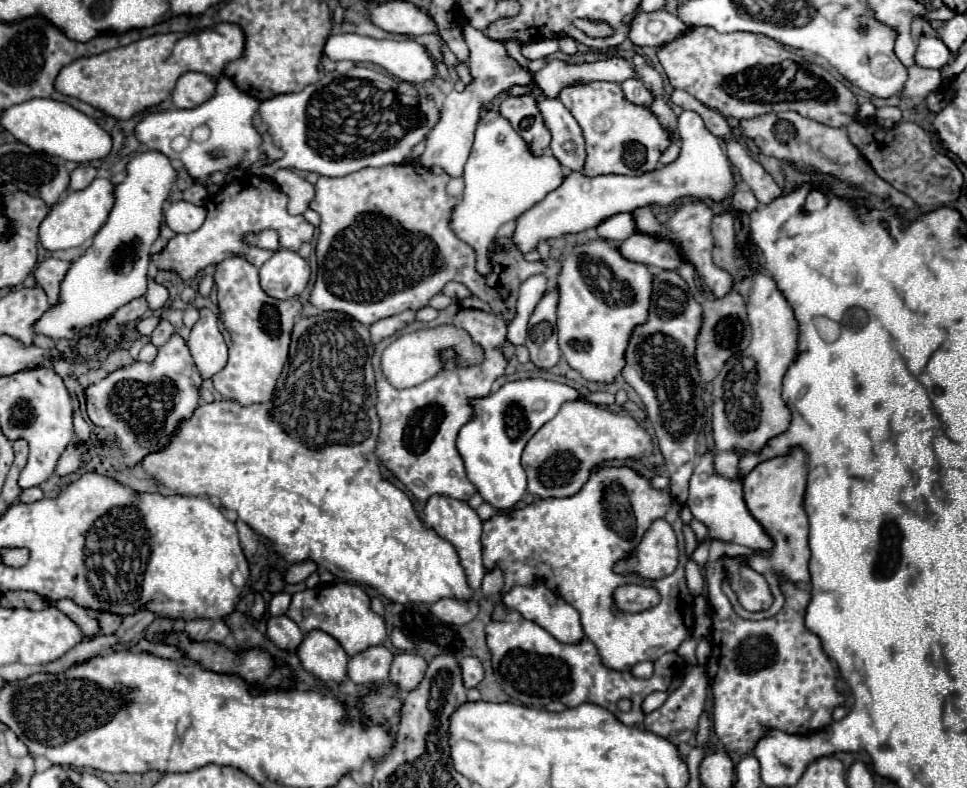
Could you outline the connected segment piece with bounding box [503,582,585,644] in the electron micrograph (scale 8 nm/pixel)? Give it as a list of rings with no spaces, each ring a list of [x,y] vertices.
[[[541,582],[535,586],[535,588],[529,588],[529,586],[515,586],[509,594],[503,596],[503,602],[517,610],[519,614],[523,614],[527,620],[533,620],[537,622],[539,626],[543,626],[549,634],[553,634],[559,642],[565,642],[565,644],[575,644],[575,642],[581,642],[585,638],[583,634],[583,626],[581,626],[581,620],[579,620],[579,612],[563,602],[563,598],[559,598],[555,592],[551,592],[549,588],[545,588]]]

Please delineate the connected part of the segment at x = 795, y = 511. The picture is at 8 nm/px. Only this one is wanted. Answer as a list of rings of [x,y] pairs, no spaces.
[[[793,450],[787,456],[767,460],[759,464],[749,476],[743,478],[743,494],[745,502],[751,510],[751,514],[761,522],[761,526],[767,530],[767,534],[773,538],[775,548],[763,556],[751,554],[749,556],[749,566],[759,572],[767,584],[771,586],[773,594],[773,604],[765,612],[747,612],[743,606],[739,606],[737,596],[733,594],[731,586],[723,582],[723,592],[731,600],[735,612],[741,618],[747,620],[763,620],[775,616],[783,608],[783,594],[779,590],[781,580],[791,580],[791,582],[809,582],[809,544],[807,544],[807,534],[809,534],[809,520],[803,510],[803,494],[805,494],[805,484],[807,484],[807,456],[801,450]]]

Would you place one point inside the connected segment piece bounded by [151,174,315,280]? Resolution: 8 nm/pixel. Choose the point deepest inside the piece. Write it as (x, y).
(252, 204)

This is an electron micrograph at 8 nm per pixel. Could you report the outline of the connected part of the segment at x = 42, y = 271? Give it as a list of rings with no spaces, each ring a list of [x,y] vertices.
[[[49,258],[49,260],[41,262],[35,270],[35,280],[47,292],[51,304],[57,302],[59,284],[61,284],[63,276],[67,274],[67,270],[69,270],[69,262],[63,262],[63,260],[57,260],[57,258]]]

